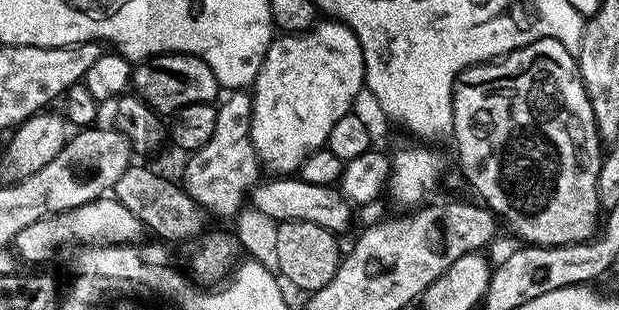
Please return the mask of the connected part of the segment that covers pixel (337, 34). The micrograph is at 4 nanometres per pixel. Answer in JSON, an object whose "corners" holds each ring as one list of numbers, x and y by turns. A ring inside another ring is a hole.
{"corners":[[324,19,319,22,311,31,307,33,284,33,277,36,271,47,266,51,266,59,258,71,256,80,250,86,252,94,252,122,250,123,250,139,254,143,254,151,260,156,260,164,265,170,269,169,272,175,292,175,299,170,300,164,314,151,325,148,330,139,330,131,334,128,334,123,342,119,342,115,353,112,356,96,359,95,360,89,365,88,364,83,364,60,362,59,362,43,358,43,356,33,350,31,342,22,335,19]]}

